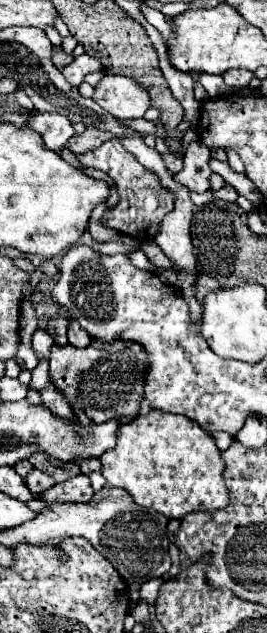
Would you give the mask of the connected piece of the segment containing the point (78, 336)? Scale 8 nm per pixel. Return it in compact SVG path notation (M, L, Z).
M70 324L68 326L68 344L76 346L76 348L84 348L90 342L92 342L92 338L78 324Z

